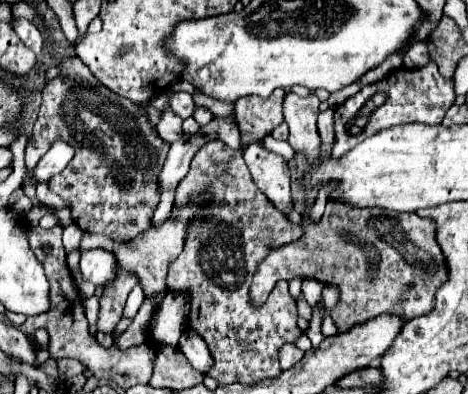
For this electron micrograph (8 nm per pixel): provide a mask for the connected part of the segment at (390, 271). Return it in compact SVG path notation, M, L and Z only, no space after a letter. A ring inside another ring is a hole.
M327 201L325 215L317 223L311 223L309 211L311 207L301 217L303 235L293 243L277 247L259 263L249 289L253 307L261 307L267 301L275 281L289 281L299 275L341 289L339 303L331 311L339 331L347 331L387 311L399 313L405 319L431 311L435 287L447 279L447 267L435 243L435 223L431 219L421 219L415 213L383 211L379 207L351 207L339 201Z

